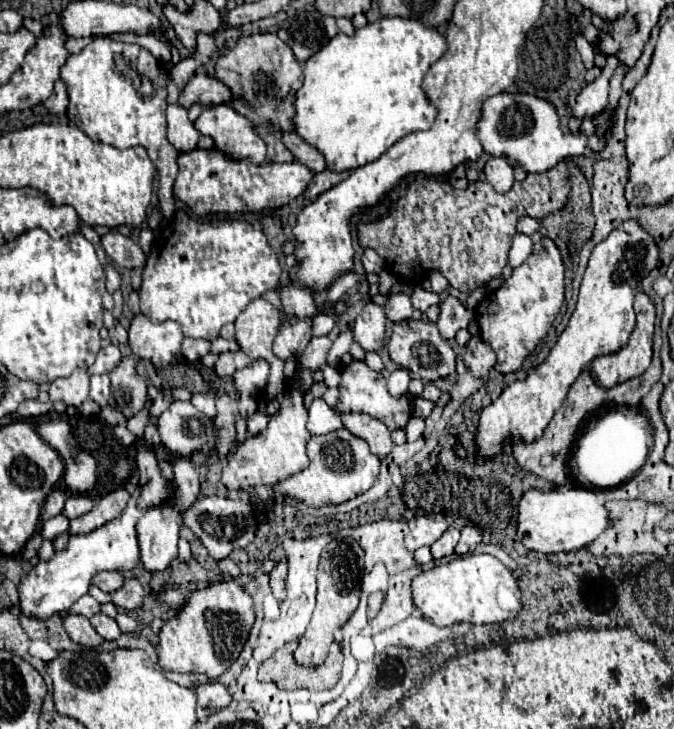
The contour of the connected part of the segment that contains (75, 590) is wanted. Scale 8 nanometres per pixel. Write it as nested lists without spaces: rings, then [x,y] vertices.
[[[138,490],[132,494],[126,510],[120,518],[88,532],[88,534],[72,534],[68,546],[62,552],[56,552],[50,560],[38,562],[18,586],[18,608],[24,616],[36,616],[40,620],[50,618],[52,614],[68,612],[70,606],[88,592],[94,574],[102,570],[132,570],[140,562],[138,540],[136,540],[136,522],[144,514],[144,510],[136,508]]]

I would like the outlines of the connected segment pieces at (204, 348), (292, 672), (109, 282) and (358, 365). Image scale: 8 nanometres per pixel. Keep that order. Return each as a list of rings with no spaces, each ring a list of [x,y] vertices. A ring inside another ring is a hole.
[[[184,338],[181,345],[182,355],[191,363],[204,358],[210,352],[212,342],[210,340],[202,340],[202,338]]]
[[[288,642],[280,650],[276,650],[258,670],[258,680],[262,682],[276,682],[284,690],[296,690],[296,688],[310,688],[310,690],[324,690],[336,686],[340,680],[340,668],[342,668],[342,648],[338,642],[332,644],[328,658],[324,664],[316,668],[304,668],[296,664],[292,652],[298,646],[298,642]]]
[[[106,264],[104,266],[104,272],[106,272],[106,290],[110,292],[110,294],[114,294],[118,288],[120,288],[120,274],[116,272],[116,268],[112,266],[112,264]]]
[[[352,362],[350,366],[342,368],[342,382],[338,386],[340,390],[340,400],[338,400],[338,410],[342,412],[366,412],[378,420],[382,420],[390,430],[406,428],[410,416],[412,416],[412,404],[408,398],[392,398],[386,390],[386,380],[382,374],[370,370],[364,362]]]

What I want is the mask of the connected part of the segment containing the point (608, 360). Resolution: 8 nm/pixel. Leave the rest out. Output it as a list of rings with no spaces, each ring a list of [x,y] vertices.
[[[638,292],[634,298],[634,310],[636,310],[636,328],[630,336],[630,342],[614,352],[614,354],[606,354],[606,356],[598,356],[596,360],[592,360],[592,376],[594,380],[602,386],[602,388],[610,388],[614,384],[626,382],[630,378],[640,376],[652,362],[652,344],[654,344],[654,322],[656,322],[656,308],[654,302],[650,300],[650,296],[646,292]]]

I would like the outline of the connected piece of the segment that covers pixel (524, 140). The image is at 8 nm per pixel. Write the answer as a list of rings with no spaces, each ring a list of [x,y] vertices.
[[[502,92],[498,96],[488,98],[484,102],[484,108],[482,108],[482,120],[478,122],[476,136],[478,136],[480,144],[484,146],[484,152],[488,152],[490,156],[500,156],[512,168],[522,168],[526,172],[546,172],[546,170],[554,168],[558,162],[572,158],[572,156],[592,156],[592,152],[586,148],[586,136],[584,134],[580,134],[580,132],[578,134],[564,134],[560,130],[560,118],[556,114],[556,108],[542,98],[528,96],[528,94]]]

